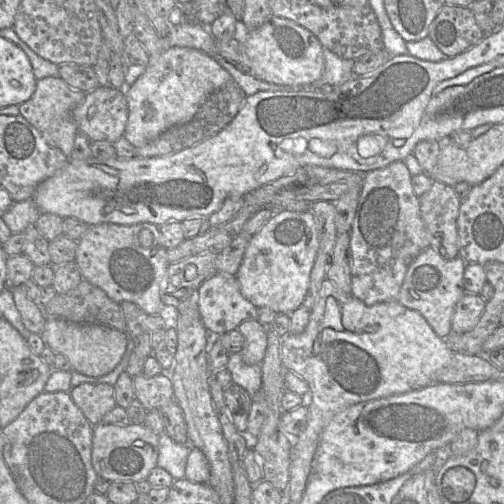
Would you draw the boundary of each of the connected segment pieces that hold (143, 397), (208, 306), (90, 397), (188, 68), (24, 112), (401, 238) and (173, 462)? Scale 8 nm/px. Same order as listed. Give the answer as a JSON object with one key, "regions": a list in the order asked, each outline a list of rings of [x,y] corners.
{"regions":[[[[163,371],[154,377],[139,374],[133,377],[134,395],[144,408],[159,409],[174,400],[170,373]]],[[[214,273],[198,288],[198,310],[207,331],[214,337],[232,330],[246,320],[257,320],[257,307],[241,293],[236,275]]],[[[82,383],[72,387],[69,394],[92,426],[100,423],[103,416],[117,405],[114,387],[106,383]]],[[[170,47],[160,55],[150,55],[145,72],[131,86],[126,87],[128,121],[124,137],[135,147],[142,147],[167,129],[189,122],[205,100],[215,91],[233,81],[231,75],[211,56],[187,47]]],[[[46,77],[37,80],[32,97],[19,105],[20,115],[38,129],[45,139],[52,139],[55,147],[70,158],[78,130],[72,118],[73,109],[82,103],[87,92],[74,90],[61,77]]],[[[395,161],[364,174],[350,230],[351,295],[367,306],[397,300],[410,264],[430,246],[411,177],[404,161]]],[[[165,432],[159,436],[157,466],[166,470],[174,480],[185,478],[189,444],[174,442]]]]}

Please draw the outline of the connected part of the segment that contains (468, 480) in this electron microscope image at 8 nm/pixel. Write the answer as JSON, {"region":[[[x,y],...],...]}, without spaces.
{"region":[[[466,467],[449,469],[442,479],[443,496],[451,503],[467,501],[476,485],[475,474]]]}

